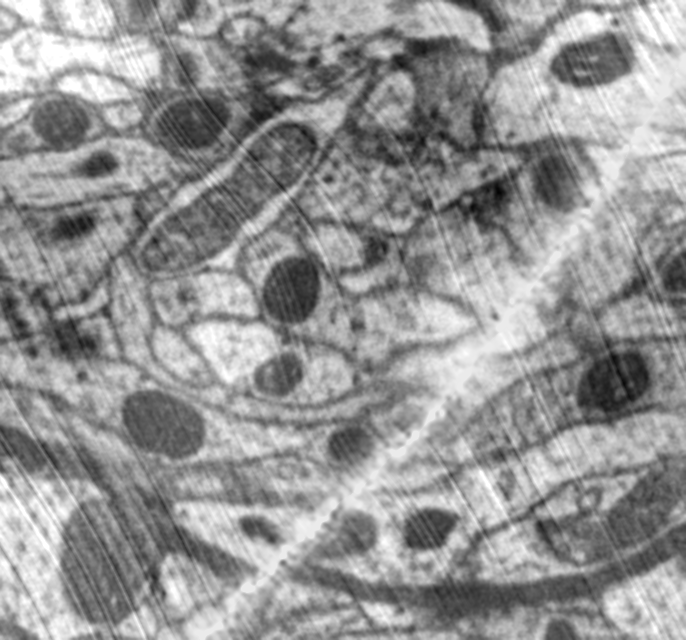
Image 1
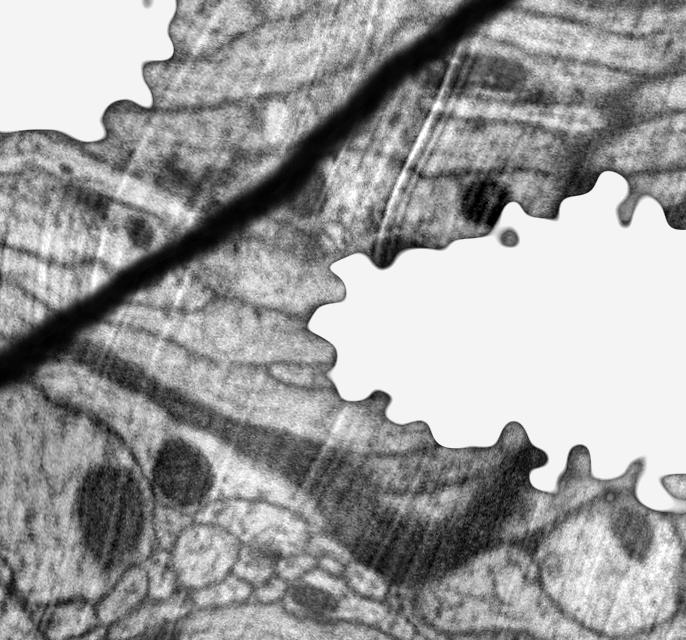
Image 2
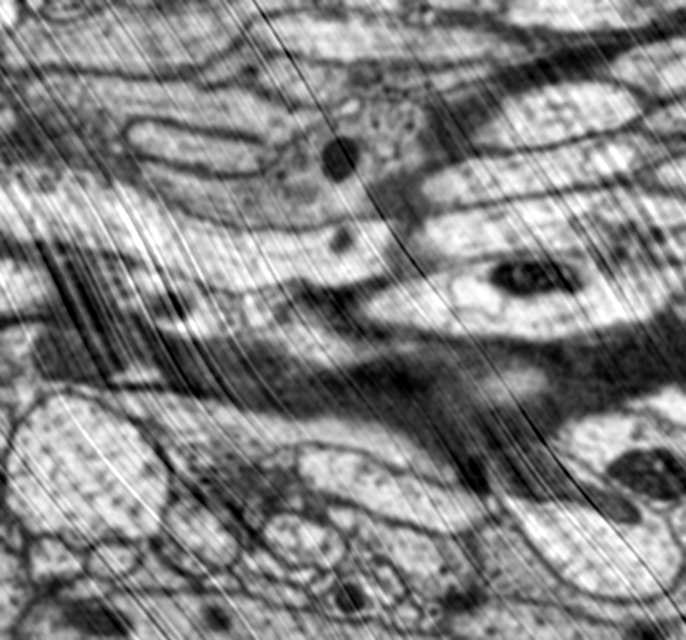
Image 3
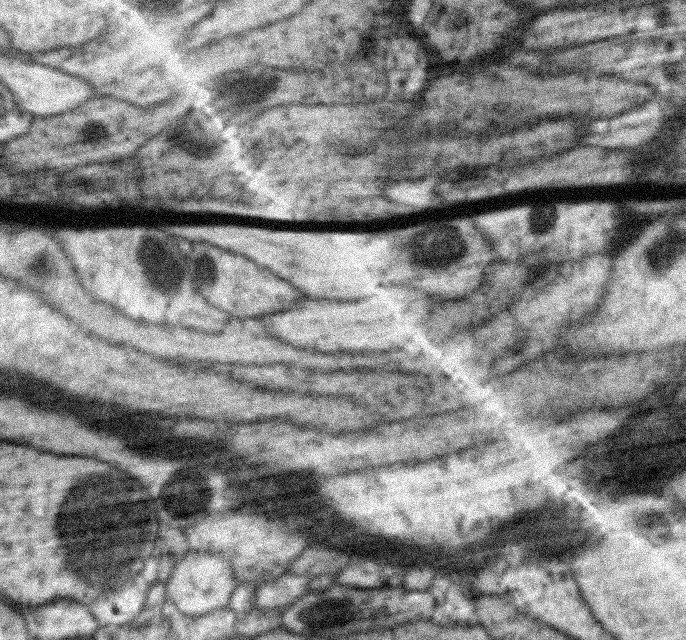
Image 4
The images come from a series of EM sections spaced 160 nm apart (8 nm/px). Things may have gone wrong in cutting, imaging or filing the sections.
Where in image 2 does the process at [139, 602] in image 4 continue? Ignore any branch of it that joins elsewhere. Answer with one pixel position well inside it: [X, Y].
[132, 588]

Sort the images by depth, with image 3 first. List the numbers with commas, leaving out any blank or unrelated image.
3, 2, 4, 1

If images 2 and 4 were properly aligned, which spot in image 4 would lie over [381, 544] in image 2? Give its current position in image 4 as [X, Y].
[404, 526]

